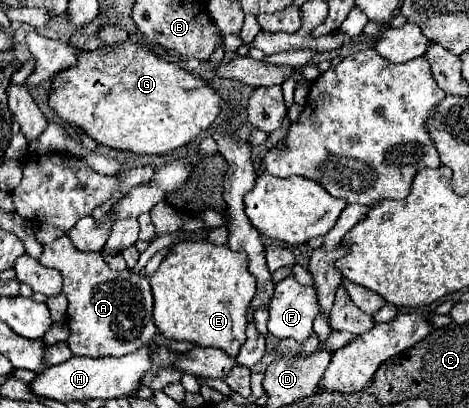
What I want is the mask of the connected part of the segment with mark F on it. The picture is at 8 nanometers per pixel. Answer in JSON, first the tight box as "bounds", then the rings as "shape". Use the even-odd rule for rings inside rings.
{"bounds":[269,276,319,344],"shape":[[[293,276],[275,284],[269,308],[269,334],[275,338],[293,338],[305,344],[313,332],[313,320],[319,312],[315,290],[299,284]]]}

